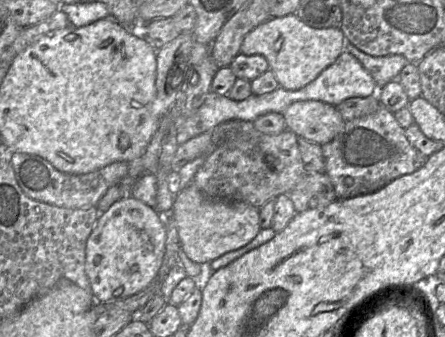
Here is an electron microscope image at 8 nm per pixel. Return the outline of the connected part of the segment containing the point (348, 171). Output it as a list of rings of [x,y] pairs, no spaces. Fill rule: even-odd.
[[[380,106],[370,115],[346,121],[340,133],[333,140],[322,145],[325,160],[325,174],[329,177],[337,199],[348,199],[379,190],[394,179],[411,174],[421,168],[427,161],[427,156],[413,147],[403,129],[394,117],[394,113]]]

